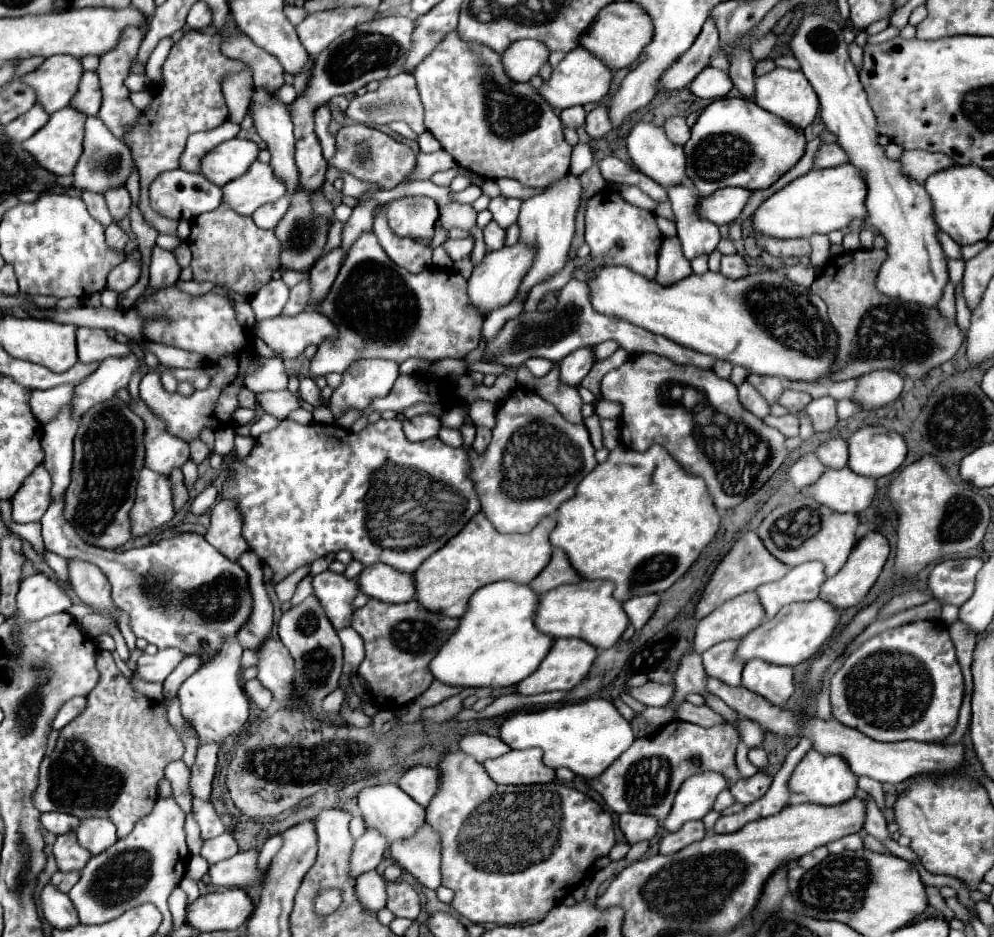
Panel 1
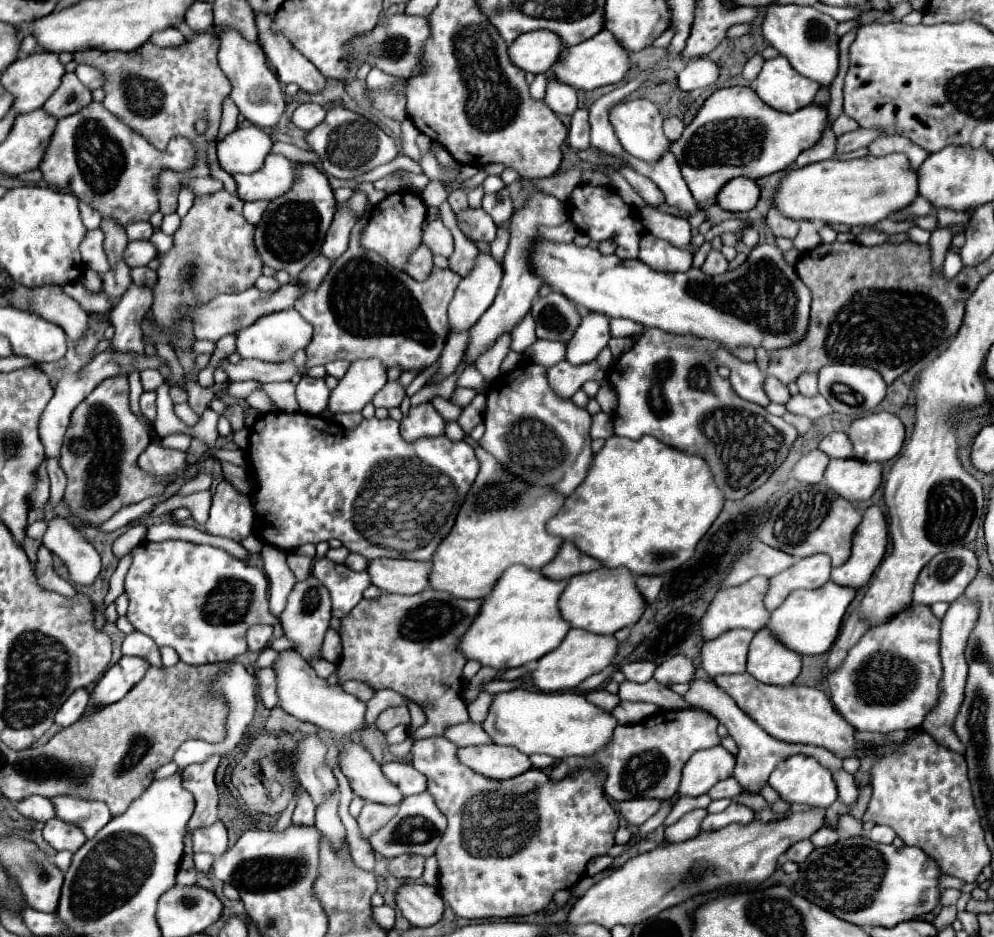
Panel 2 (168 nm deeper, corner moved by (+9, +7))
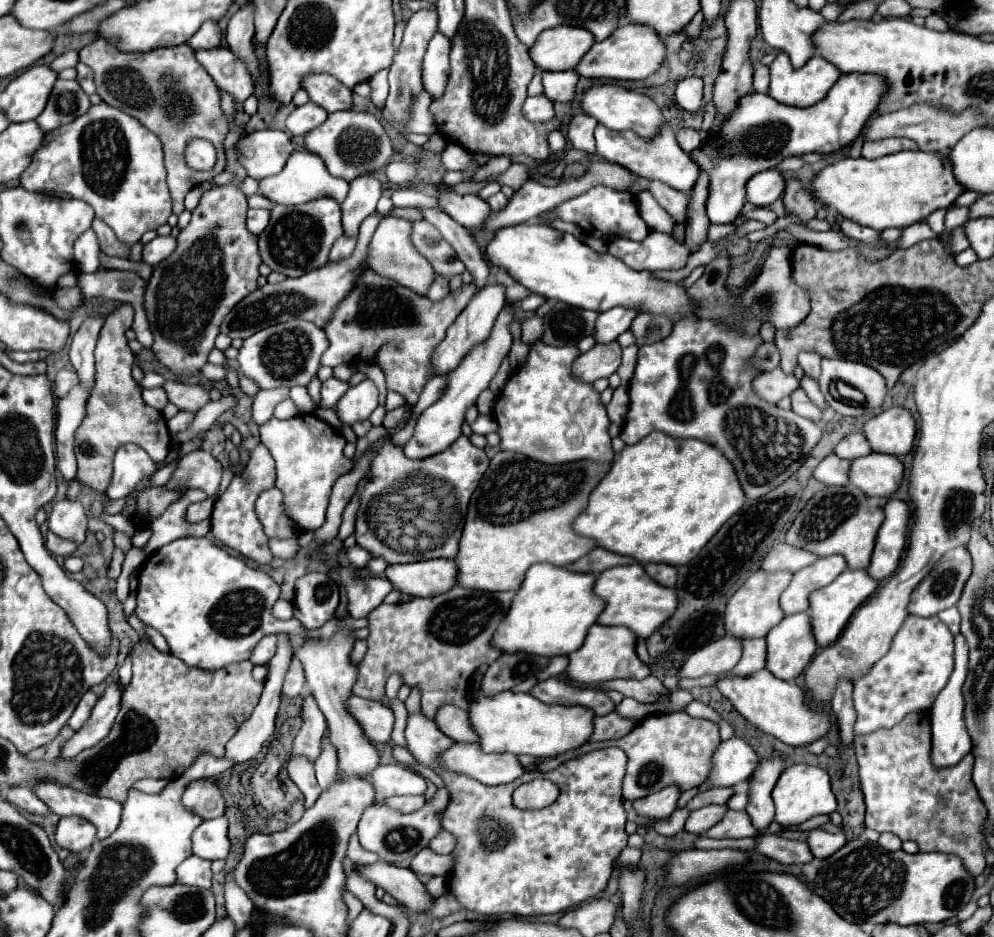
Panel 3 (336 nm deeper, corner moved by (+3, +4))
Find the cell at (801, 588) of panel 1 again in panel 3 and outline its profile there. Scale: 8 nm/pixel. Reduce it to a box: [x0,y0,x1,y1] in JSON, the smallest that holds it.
[781,555,847,615]

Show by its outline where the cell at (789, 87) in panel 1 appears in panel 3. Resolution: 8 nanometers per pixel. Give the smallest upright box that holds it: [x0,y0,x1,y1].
[769,53,841,107]

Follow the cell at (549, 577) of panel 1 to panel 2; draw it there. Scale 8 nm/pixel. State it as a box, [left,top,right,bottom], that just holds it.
[541,542,601,580]

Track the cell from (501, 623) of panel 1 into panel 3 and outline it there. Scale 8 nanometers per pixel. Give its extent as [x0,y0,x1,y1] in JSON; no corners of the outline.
[493,563,605,657]

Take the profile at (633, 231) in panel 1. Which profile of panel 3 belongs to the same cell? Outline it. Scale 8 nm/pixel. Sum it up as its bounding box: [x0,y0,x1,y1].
[541,187,649,243]

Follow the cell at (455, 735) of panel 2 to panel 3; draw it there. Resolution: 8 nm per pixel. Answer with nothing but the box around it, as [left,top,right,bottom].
[435,705,477,743]

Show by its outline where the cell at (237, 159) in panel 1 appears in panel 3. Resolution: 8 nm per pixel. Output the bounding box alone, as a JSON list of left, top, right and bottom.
[239,131,293,179]

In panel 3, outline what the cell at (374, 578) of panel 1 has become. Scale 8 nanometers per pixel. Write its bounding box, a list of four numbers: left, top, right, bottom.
[385,559,457,597]

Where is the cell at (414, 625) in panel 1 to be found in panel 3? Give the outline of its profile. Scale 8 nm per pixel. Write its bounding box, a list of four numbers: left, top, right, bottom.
[355,585,515,719]

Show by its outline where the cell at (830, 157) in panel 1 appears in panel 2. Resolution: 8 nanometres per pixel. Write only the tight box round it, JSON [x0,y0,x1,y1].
[835,128,881,154]

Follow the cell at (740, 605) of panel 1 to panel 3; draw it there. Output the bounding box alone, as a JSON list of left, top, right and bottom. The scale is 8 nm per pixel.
[725,569,793,639]

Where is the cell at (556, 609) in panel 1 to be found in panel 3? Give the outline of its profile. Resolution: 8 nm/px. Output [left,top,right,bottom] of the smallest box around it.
[595,563,679,639]

